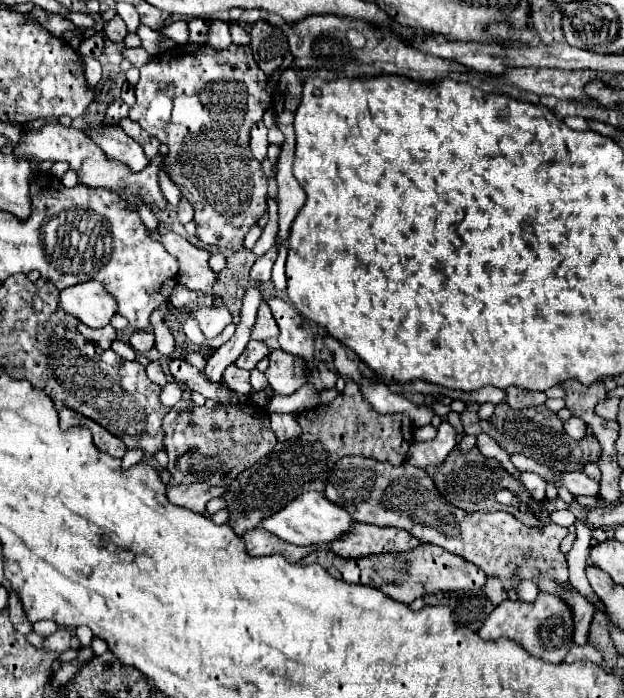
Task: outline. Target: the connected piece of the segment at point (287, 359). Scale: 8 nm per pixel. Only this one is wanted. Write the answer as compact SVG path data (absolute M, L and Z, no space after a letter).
M276 349L270 353L270 367L266 369L268 385L278 395L296 393L308 379L306 361L300 357L292 357L290 353Z

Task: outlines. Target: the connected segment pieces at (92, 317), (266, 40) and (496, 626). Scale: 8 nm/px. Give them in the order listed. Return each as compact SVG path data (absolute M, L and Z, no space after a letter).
M86 281L60 291L62 309L92 329L100 329L110 323L116 313L114 299L102 289L98 281Z
M256 21L252 31L252 51L254 59L260 65L260 69L270 75L274 69L282 65L284 53L288 53L288 39L282 35L282 29L276 25L270 25L268 21Z
M538 593L534 603L526 603L522 599L506 599L502 601L484 621L478 635L482 639L498 639L498 637L510 637L516 643L520 643L530 655L548 661L548 663L562 663L570 647L574 645L574 617L570 605L550 593Z

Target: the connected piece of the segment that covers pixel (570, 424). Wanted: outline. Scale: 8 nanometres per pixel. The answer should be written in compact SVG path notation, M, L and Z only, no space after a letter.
M570 417L568 421L564 421L564 431L574 439L582 439L586 435L586 425L584 425L582 419Z

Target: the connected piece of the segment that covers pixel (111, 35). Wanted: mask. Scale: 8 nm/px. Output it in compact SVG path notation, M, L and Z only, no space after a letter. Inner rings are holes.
M114 15L110 21L104 23L104 33L110 41L120 43L126 37L126 25L122 25L122 19L118 15Z

